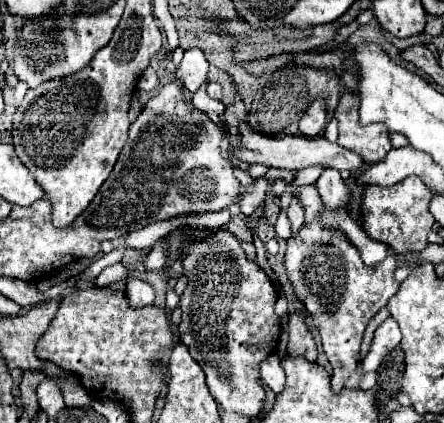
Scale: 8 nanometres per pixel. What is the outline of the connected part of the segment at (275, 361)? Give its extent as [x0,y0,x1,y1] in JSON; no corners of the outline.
[260,354,286,394]

